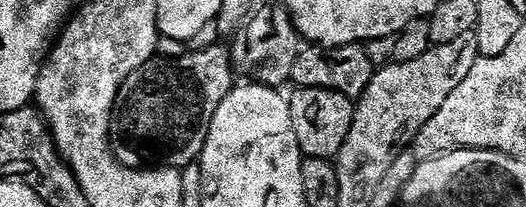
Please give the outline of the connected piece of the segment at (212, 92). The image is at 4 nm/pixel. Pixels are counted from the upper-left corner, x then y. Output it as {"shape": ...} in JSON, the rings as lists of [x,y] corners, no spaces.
{"shape":[[[227,45],[208,46],[205,50],[196,50],[181,58],[157,56],[142,64],[142,68],[121,84],[116,106],[112,109],[112,151],[119,162],[132,170],[139,170],[162,166],[183,168],[197,161],[204,151],[214,112],[218,112],[218,104],[222,104],[232,90],[232,74],[232,52]]]}

